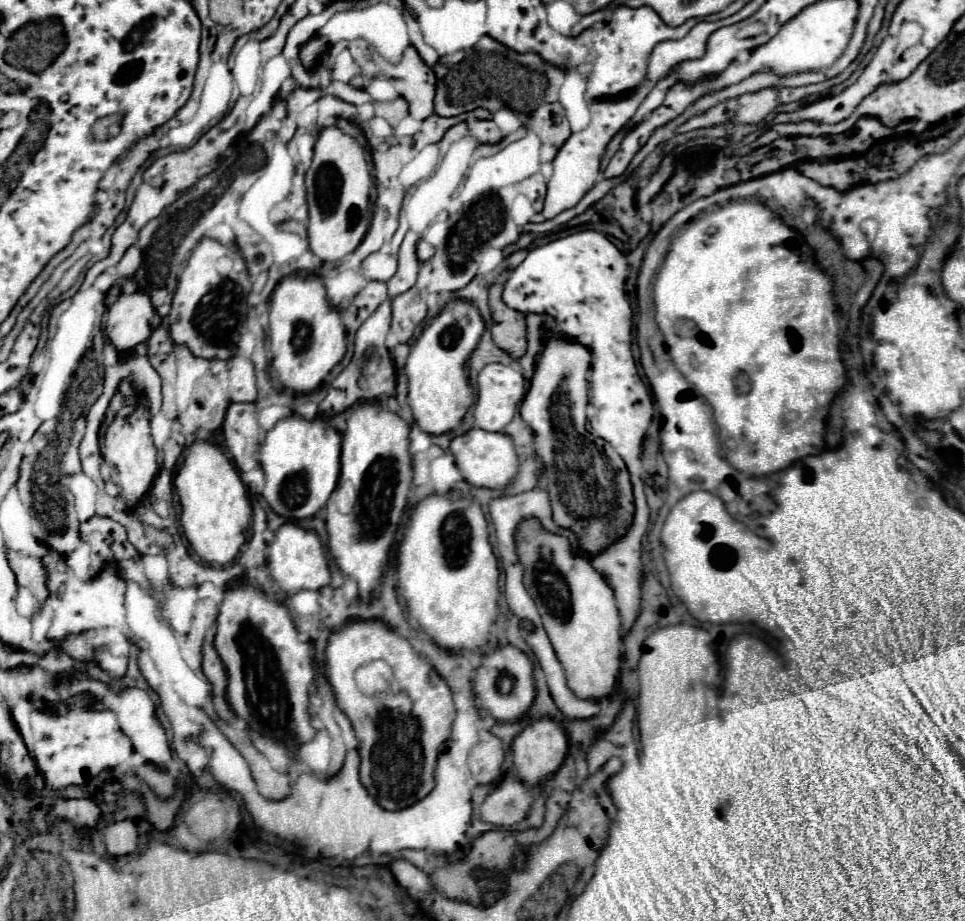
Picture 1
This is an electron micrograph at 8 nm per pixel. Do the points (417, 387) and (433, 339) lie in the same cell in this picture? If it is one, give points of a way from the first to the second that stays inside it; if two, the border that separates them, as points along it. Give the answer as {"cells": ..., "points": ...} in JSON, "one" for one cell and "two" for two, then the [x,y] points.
{"cells":"one","points":[[416,386]]}

